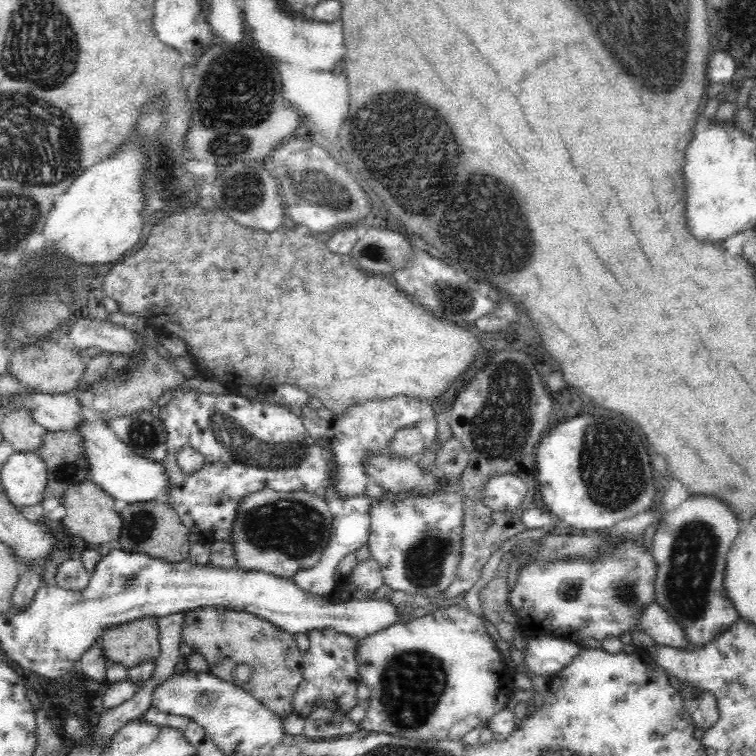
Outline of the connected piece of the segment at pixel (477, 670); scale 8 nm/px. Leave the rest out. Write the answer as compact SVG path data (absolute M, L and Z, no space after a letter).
M459 604L430 612L408 624L396 623L362 638L355 646L357 669L370 689L370 704L358 726L408 740L459 739L476 726L484 726L502 708L507 708L514 673L500 658L485 624Z

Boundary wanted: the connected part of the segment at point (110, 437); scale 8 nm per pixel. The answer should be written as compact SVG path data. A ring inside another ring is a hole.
M85 419L77 426L77 432L83 440L83 453L89 464L89 473L94 484L105 490L113 500L124 500L128 504L152 501L158 494L167 494L169 489L169 478L161 463L149 458L138 456L129 446L122 442L114 431L108 427L107 421L98 422Z

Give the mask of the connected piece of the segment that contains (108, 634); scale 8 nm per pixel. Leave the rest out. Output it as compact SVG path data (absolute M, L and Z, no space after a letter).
M150 616L124 623L120 627L106 628L102 638L102 647L106 657L112 662L124 664L128 669L151 659L156 661L160 654L160 631L158 631L157 622L156 618Z

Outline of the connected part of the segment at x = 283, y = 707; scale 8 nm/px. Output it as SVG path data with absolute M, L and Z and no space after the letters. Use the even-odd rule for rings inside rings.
M201 607L184 613L181 640L191 646L195 652L204 656L209 666L209 672L213 676L242 688L281 719L294 713L294 696L303 682L303 654L300 653L292 633L245 611L236 611L224 607ZM238 664L252 666L252 674L248 682L240 683L234 678L232 672Z

